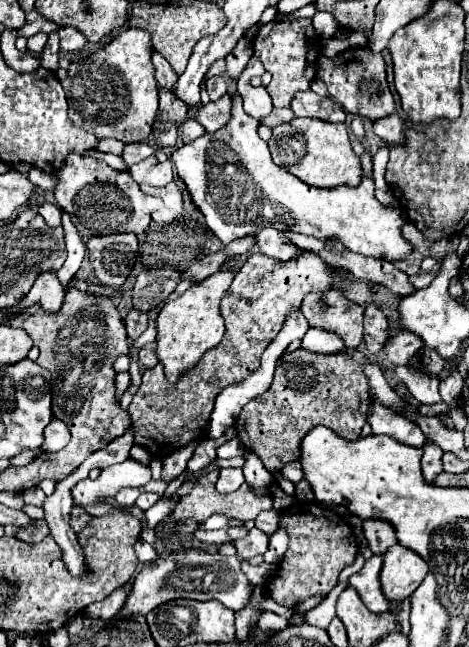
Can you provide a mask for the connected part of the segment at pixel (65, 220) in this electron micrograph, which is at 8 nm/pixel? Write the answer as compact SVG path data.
M61 211L62 227L65 233L67 258L56 274L63 285L66 285L76 274L85 257L86 250L83 238L79 235L69 215Z

